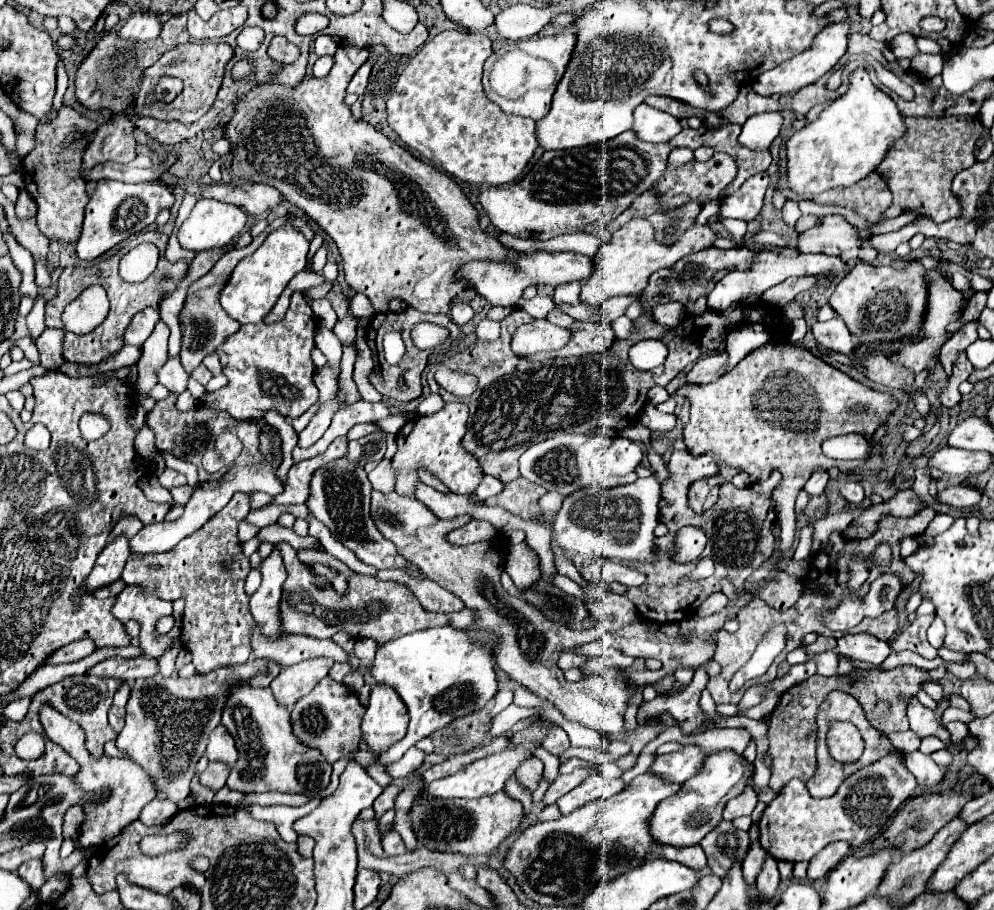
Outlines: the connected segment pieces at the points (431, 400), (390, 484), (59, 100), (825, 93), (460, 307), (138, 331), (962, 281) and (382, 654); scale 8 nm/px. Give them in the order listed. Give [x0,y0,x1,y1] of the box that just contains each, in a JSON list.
[[417,394,443,416],[368,458,397,494],[52,57,68,111],[791,76,835,116],[451,304,475,326],[125,308,159,344],[951,272,973,296],[369,626,499,764]]

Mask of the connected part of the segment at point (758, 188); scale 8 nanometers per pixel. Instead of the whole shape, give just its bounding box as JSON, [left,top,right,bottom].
[719,172,769,222]

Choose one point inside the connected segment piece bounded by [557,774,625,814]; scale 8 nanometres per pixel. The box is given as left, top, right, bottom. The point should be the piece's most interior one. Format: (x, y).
(594, 786)

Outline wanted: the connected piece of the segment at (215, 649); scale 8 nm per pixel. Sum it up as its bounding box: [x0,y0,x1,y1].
[121,492,253,674]

